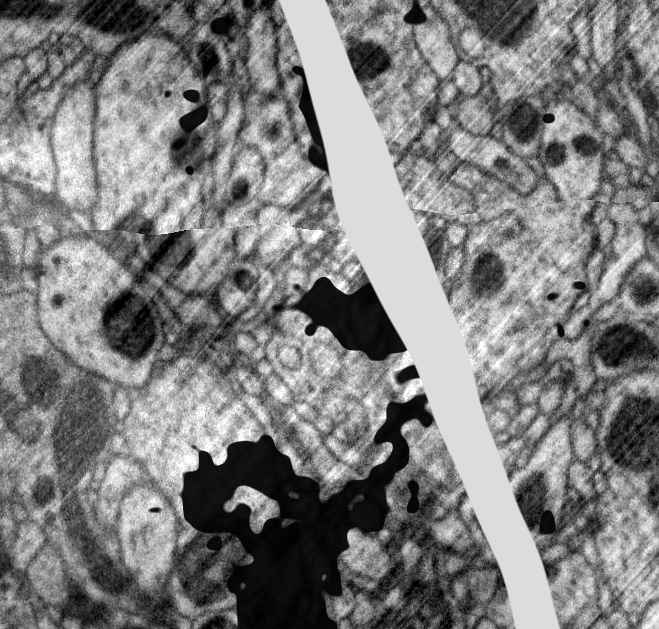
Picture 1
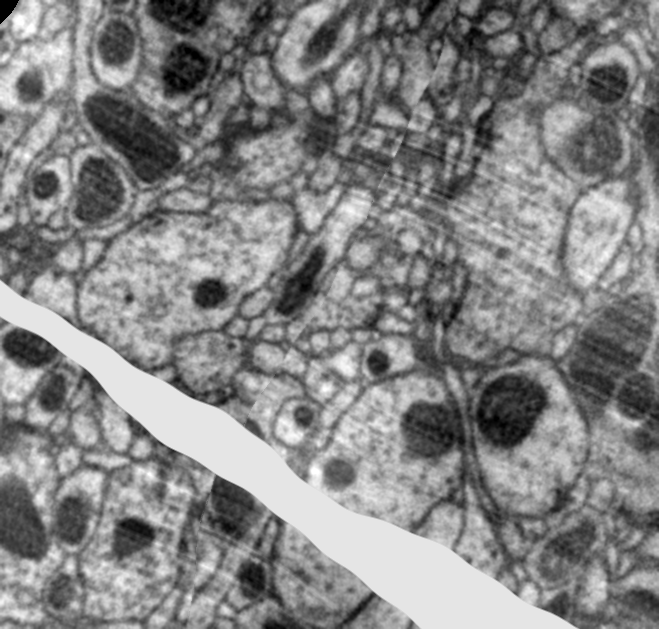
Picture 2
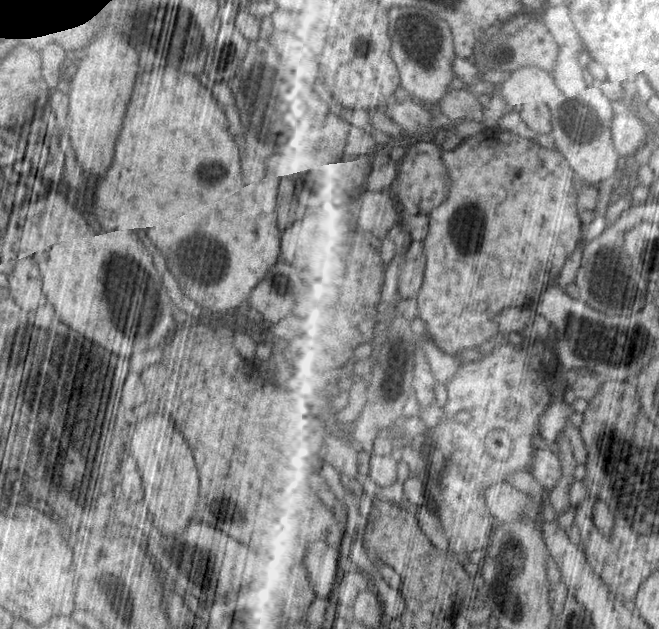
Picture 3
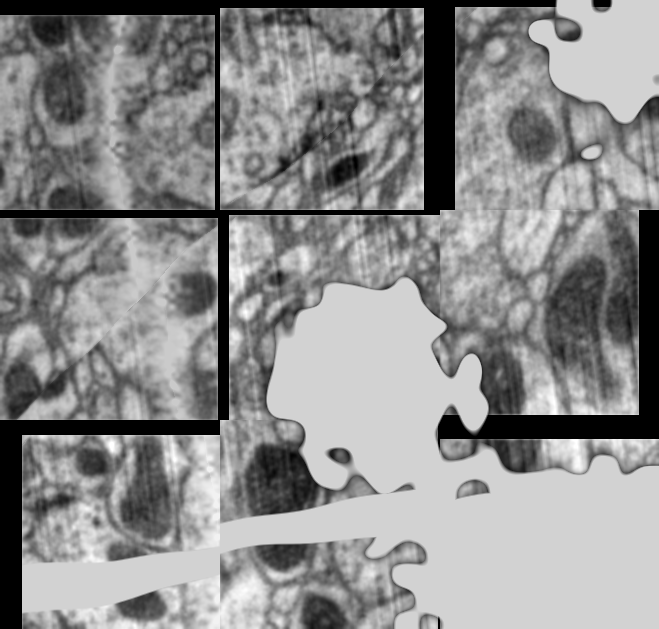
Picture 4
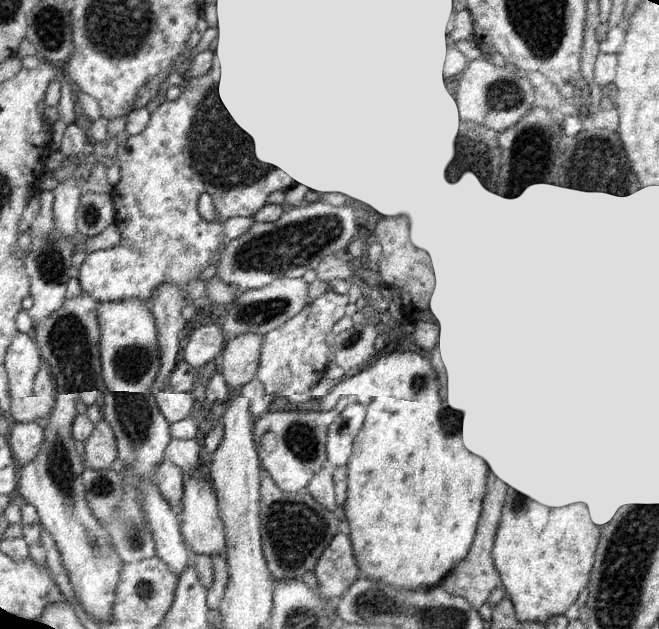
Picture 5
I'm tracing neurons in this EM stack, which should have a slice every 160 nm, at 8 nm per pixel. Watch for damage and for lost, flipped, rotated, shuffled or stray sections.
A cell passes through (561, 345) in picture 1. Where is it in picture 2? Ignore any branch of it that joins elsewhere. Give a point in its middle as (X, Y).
(228, 94)

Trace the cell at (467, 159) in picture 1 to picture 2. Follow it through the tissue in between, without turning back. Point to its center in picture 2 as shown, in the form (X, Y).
(118, 431)

